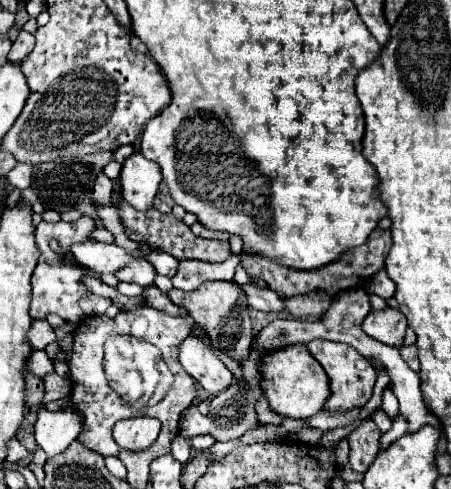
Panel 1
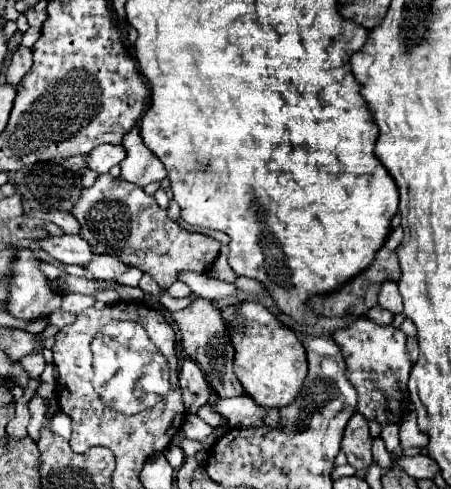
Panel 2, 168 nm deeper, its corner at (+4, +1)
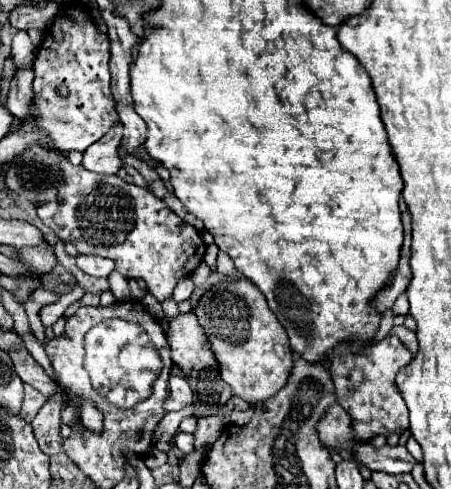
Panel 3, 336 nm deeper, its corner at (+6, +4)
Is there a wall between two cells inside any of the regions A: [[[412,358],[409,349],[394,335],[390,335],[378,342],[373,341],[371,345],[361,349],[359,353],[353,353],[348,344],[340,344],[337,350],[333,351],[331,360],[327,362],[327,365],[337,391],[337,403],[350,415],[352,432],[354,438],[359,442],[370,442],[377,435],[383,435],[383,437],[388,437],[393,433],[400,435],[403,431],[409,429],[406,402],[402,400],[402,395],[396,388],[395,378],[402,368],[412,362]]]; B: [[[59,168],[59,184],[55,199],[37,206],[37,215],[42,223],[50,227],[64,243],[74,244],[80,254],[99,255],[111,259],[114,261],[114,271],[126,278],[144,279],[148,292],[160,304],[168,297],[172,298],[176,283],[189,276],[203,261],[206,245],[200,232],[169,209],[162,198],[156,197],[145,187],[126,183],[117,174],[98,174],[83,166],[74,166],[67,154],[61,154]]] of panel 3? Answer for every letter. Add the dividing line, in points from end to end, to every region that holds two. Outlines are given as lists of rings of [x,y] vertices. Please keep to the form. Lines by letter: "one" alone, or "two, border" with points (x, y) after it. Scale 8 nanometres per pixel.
A: one
B: one

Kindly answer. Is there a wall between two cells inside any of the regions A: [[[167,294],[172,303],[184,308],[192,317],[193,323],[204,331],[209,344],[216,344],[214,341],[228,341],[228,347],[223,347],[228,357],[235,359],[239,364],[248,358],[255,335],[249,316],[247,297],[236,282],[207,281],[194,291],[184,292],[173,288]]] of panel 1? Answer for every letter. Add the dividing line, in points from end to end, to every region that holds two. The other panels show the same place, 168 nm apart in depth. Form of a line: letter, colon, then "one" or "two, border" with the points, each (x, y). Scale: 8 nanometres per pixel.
A: one

